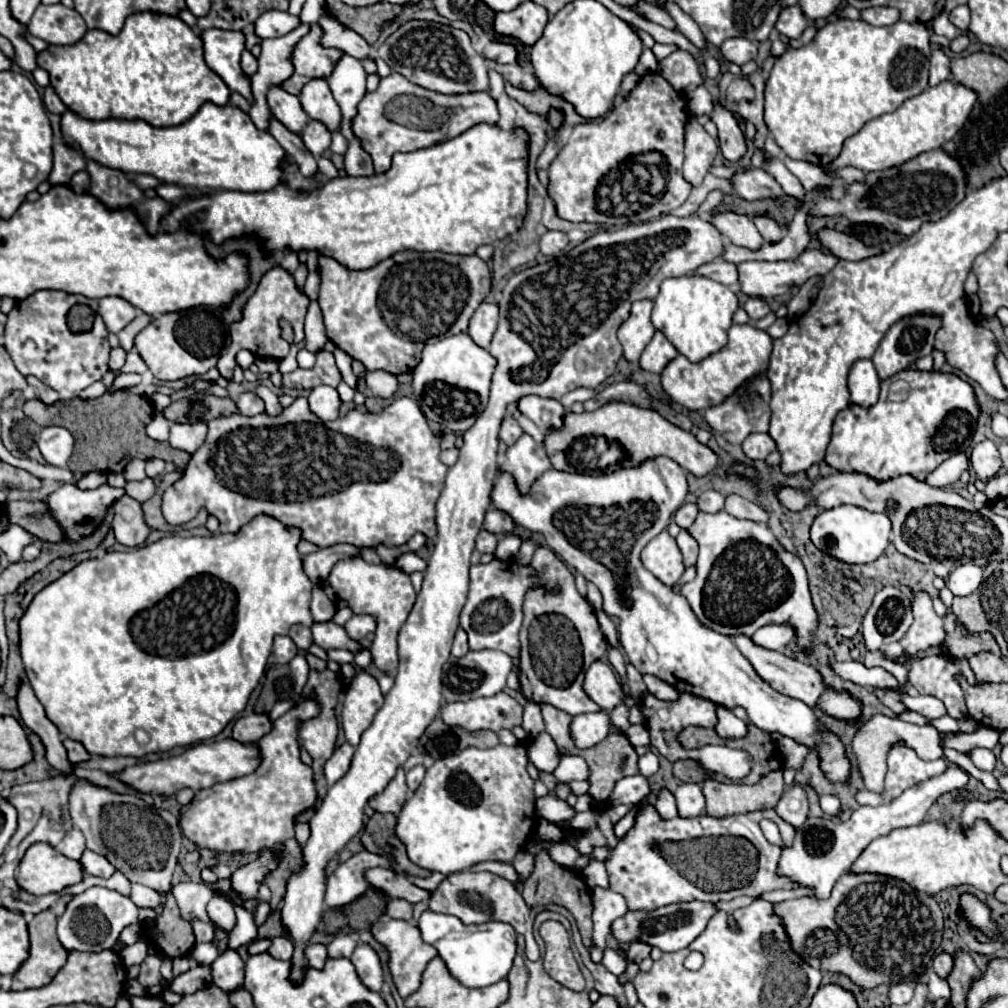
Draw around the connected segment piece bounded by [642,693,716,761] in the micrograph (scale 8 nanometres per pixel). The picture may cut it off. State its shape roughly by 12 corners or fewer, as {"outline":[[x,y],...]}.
{"outline":[[682,693],[642,699],[650,743],[668,759],[692,755],[678,743],[688,725],[716,727],[716,705]]}

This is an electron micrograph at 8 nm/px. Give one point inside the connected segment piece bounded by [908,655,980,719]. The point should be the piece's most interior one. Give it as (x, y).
(934, 675)

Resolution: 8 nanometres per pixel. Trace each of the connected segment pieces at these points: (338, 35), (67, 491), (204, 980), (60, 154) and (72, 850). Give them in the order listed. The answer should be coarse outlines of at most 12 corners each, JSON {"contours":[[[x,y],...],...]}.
{"contours":[[[322,15],[324,47],[338,47],[360,61],[374,57],[366,39],[332,15]],[[62,485],[46,503],[78,541],[104,519],[124,489]],[[192,965],[170,989],[186,995],[208,987],[210,965]],[[64,141],[54,143],[50,185],[68,185],[86,159]],[[80,829],[66,833],[56,847],[68,859],[80,859],[86,843]]]}

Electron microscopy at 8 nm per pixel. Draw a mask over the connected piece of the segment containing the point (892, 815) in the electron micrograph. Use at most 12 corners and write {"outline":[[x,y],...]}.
{"outline":[[950,765],[848,821],[808,817],[776,873],[812,897],[872,839],[920,825],[936,797],[968,783]]}

